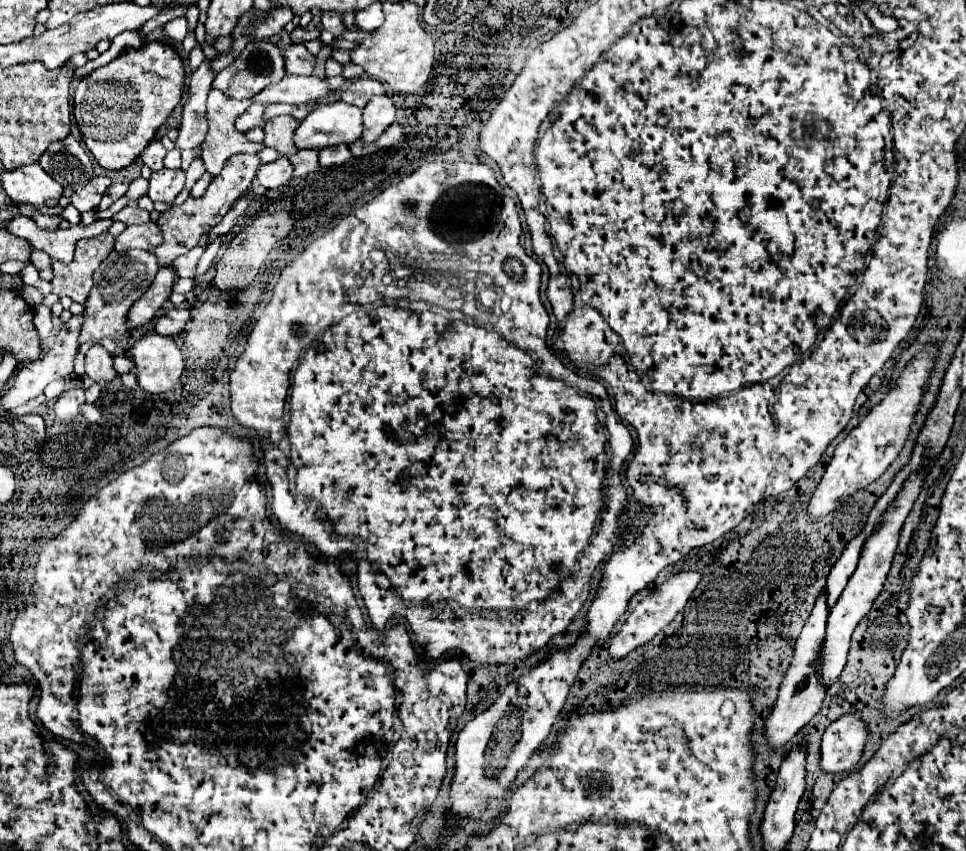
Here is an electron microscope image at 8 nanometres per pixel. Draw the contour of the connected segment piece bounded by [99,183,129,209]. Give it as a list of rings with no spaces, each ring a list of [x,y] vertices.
[[[113,183],[113,185],[105,191],[99,207],[101,207],[101,209],[109,209],[117,199],[121,199],[121,197],[127,193],[127,189],[129,189],[127,183]]]

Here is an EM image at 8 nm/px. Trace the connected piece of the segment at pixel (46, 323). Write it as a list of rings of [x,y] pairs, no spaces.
[[[37,305],[33,309],[33,325],[37,329],[39,341],[43,341],[51,331],[51,309],[45,305]]]

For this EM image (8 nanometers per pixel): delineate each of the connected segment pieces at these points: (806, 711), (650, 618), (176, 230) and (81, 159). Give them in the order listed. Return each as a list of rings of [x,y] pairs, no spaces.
[[[819,593],[817,603],[815,603],[815,609],[813,609],[809,621],[805,623],[805,627],[803,627],[797,643],[795,643],[793,663],[791,663],[791,667],[785,673],[785,679],[781,683],[775,709],[765,719],[765,737],[769,739],[771,747],[781,747],[787,741],[791,741],[813,719],[813,715],[823,705],[823,697],[825,697],[827,687],[821,683],[821,679],[817,679],[819,675],[817,675],[817,671],[813,671],[813,665],[821,659],[821,647],[823,647],[823,641],[825,641],[827,617],[829,617],[827,597],[825,597],[825,593]]]
[[[689,569],[689,571],[681,571],[673,577],[669,577],[663,585],[657,587],[655,593],[651,593],[649,597],[645,597],[631,613],[629,617],[625,619],[621,631],[611,639],[611,645],[609,645],[609,653],[611,657],[625,657],[627,653],[631,653],[633,649],[637,649],[639,645],[645,645],[647,641],[651,641],[663,627],[667,627],[673,617],[685,607],[687,599],[691,597],[691,593],[695,591],[695,587],[699,585],[701,581],[701,573],[697,569]]]
[[[233,155],[231,159],[227,159],[223,171],[211,179],[211,185],[207,187],[207,191],[201,197],[189,195],[185,203],[171,207],[167,213],[161,213],[157,219],[157,225],[163,233],[163,243],[159,247],[149,249],[157,257],[157,263],[161,267],[165,267],[175,257],[197,247],[201,241],[201,235],[207,233],[209,229],[213,229],[217,223],[221,223],[221,219],[235,205],[235,201],[239,201],[241,197],[245,197],[249,193],[251,181],[257,175],[257,169],[259,169],[259,157],[257,155]]]
[[[73,135],[51,143],[39,163],[49,175],[53,175],[53,179],[57,179],[57,183],[71,189],[81,189],[95,175],[89,151]]]

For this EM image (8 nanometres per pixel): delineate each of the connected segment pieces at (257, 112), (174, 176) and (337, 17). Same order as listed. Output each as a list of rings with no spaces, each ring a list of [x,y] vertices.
[[[259,103],[251,105],[251,107],[237,119],[237,129],[239,129],[241,133],[245,133],[245,131],[261,125],[263,115],[265,115],[265,105],[259,105]]]
[[[159,169],[149,179],[149,197],[151,201],[165,201],[171,203],[181,189],[185,187],[185,173],[181,169]]]
[[[321,11],[321,25],[323,25],[323,29],[321,29],[321,39],[323,39],[325,45],[327,45],[331,39],[339,37],[339,35],[343,33],[343,29],[345,29],[345,25],[343,25],[343,15],[337,13],[337,11]]]

